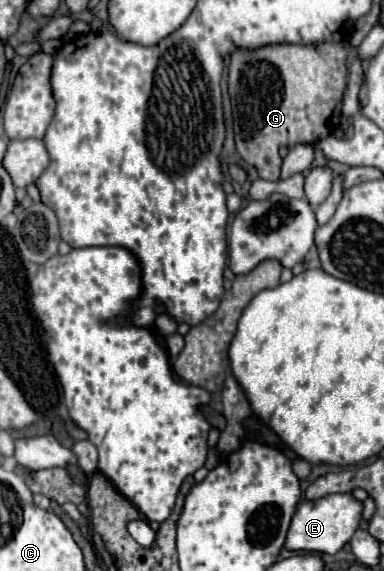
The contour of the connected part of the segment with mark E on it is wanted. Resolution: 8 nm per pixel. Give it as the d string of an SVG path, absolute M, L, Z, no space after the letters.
M336 493L332 497L322 497L320 501L304 501L292 517L284 547L288 551L316 551L334 555L352 539L352 533L358 529L360 509L362 503L356 501L350 493L348 495Z

